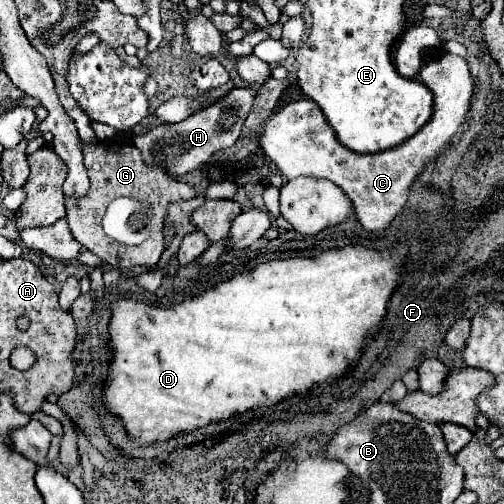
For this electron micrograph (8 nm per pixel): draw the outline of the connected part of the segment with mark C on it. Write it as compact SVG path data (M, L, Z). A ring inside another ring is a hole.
M446 52L442 58L428 62L418 76L420 82L434 94L432 120L428 120L428 124L410 140L392 150L378 154L356 154L348 150L338 142L322 110L314 104L314 100L308 98L270 112L262 122L262 130L258 132L258 146L286 178L312 176L332 180L352 200L356 218L366 230L384 230L402 212L410 186L424 172L426 164L434 158L440 158L452 146L452 138L462 132L470 116L476 78L472 76L470 66L462 56Z

